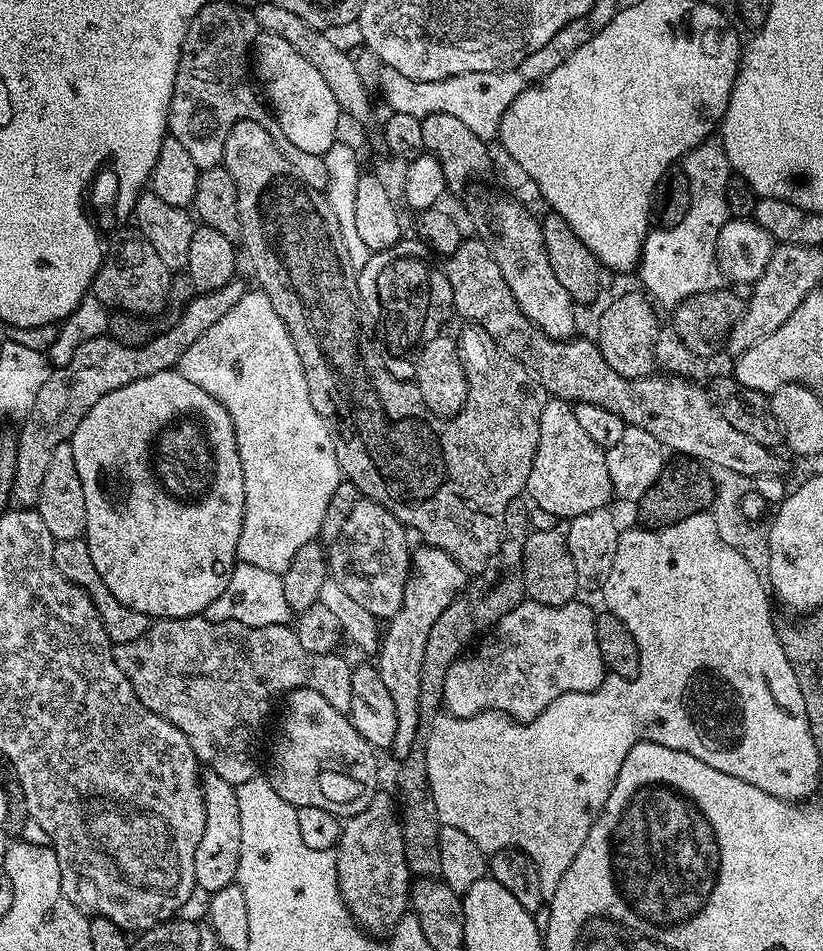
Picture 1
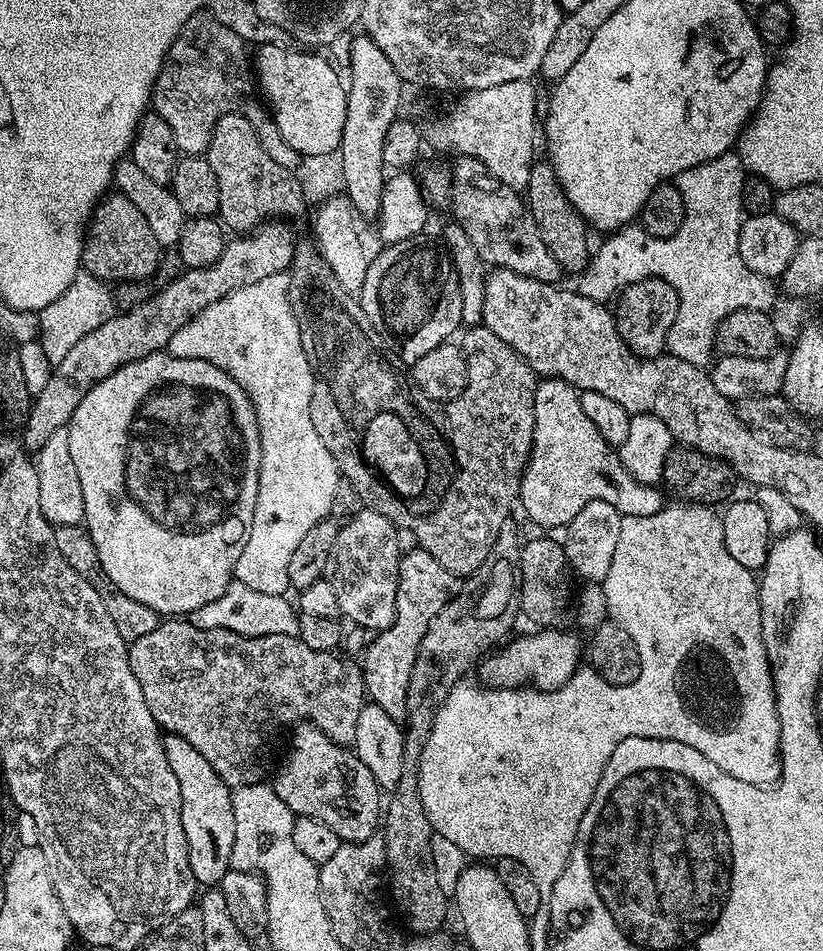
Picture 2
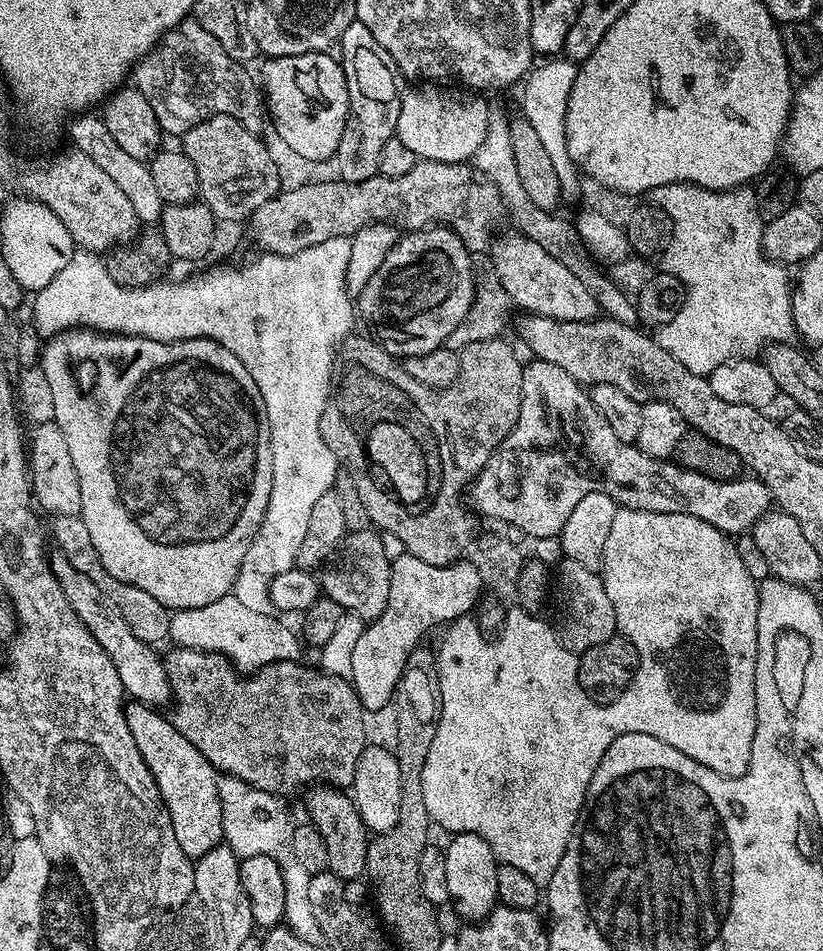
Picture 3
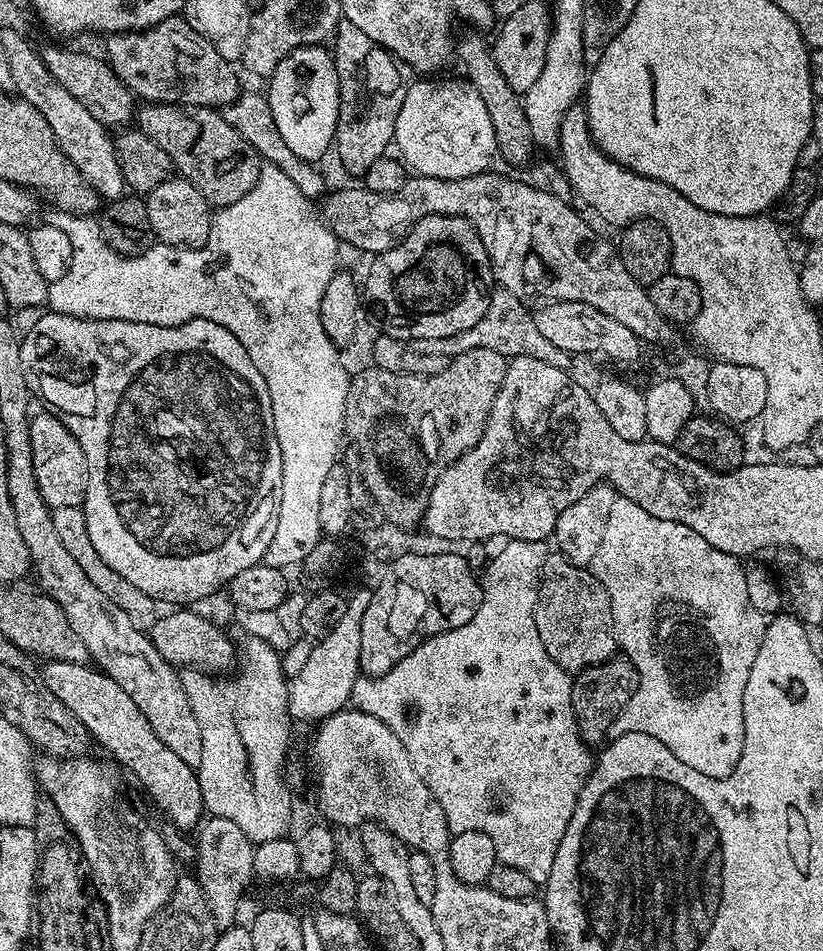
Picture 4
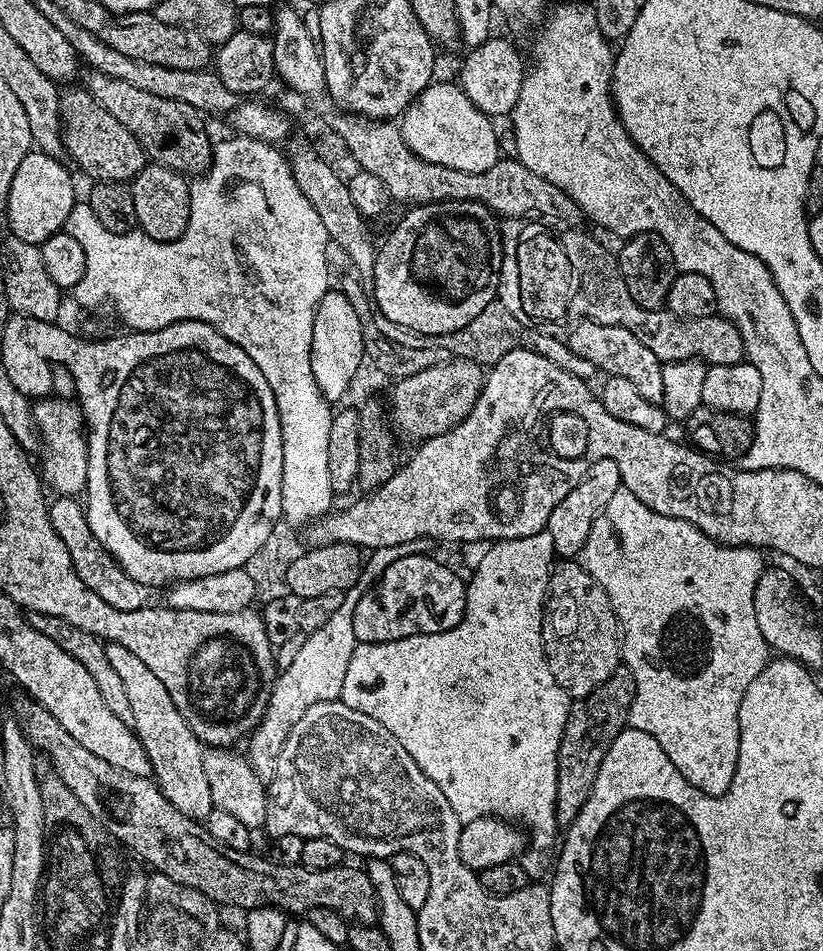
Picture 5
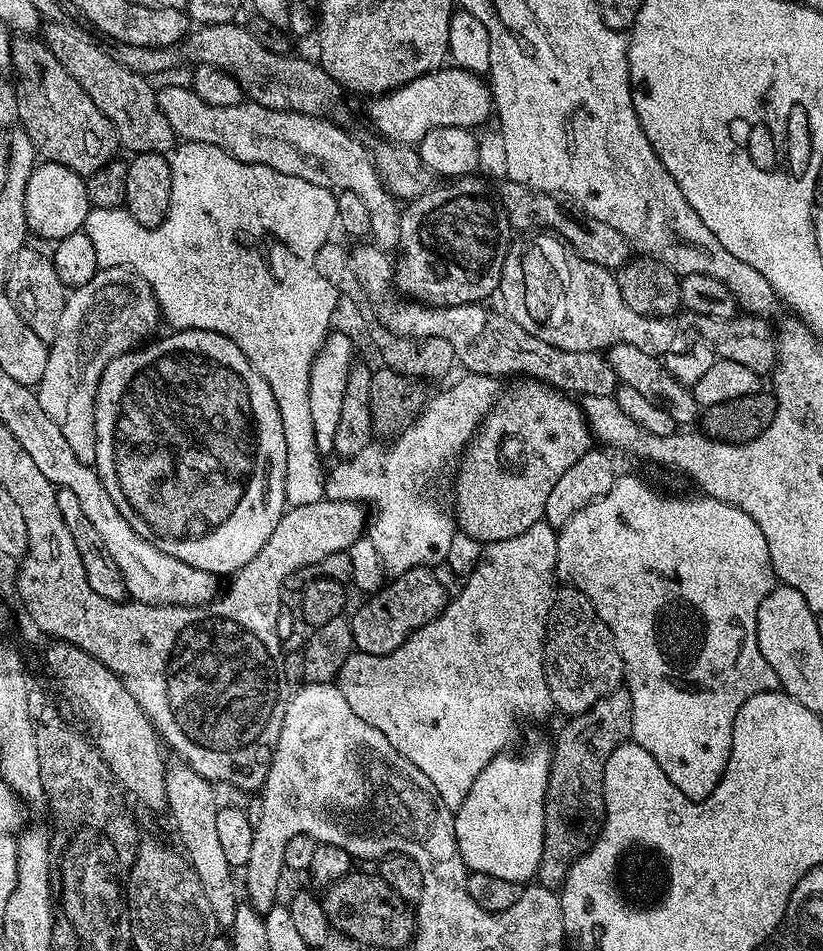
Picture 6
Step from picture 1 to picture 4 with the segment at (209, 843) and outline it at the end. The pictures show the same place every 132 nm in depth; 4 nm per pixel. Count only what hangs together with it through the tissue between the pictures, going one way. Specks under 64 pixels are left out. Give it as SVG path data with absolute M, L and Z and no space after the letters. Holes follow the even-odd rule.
M61 660L47 661L43 665L42 675L50 694L54 694L54 698L58 698L58 702L62 702L62 706L66 706L66 710L70 710L78 722L82 722L89 737L95 743L97 740L121 769L129 768L136 775L145 794L176 827L173 829L195 829L201 823L205 810L196 769L182 762L182 758L178 758L178 754L174 754L174 750L170 750L170 746L166 746L166 742L162 742L162 738L150 730L146 714L134 706L134 698L130 698L130 694L126 694L126 690L122 690L114 678L87 663L71 664Z

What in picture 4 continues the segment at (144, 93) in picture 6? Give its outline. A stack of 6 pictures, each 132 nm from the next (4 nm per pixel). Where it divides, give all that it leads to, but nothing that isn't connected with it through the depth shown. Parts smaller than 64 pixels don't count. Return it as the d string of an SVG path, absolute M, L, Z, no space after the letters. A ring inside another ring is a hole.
M145 103L138 112L138 131L170 154L173 169L190 181L213 209L238 202L258 182L262 167L260 156L219 111L210 108L185 111L174 104Z

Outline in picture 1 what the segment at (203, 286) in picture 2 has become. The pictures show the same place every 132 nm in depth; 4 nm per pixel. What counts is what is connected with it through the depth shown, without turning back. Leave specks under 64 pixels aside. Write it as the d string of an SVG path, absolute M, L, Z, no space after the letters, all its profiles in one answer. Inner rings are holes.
M237 278L213 292L193 295L194 298L185 306L180 321L170 325L165 332L164 329L157 331L156 335L151 340L147 340L145 344L123 344L107 334L95 336L90 338L90 342L82 342L82 346L74 349L70 362L66 362L66 366L49 371L42 390L38 390L38 398L34 398L34 406L19 425L21 428L16 441L16 465L14 466L11 503L22 508L35 506L38 502L38 494L42 490L42 482L46 482L46 470L50 467L50 458L54 458L54 450L58 450L60 444L71 441L74 430L78 430L78 422L82 422L82 418L86 418L90 406L94 406L94 402L98 402L98 398L110 394L110 390L118 390L130 382L138 382L138 378L150 378L150 374L158 374L167 368L175 369L179 365L184 351L192 343L198 342L198 338L202 338L202 334L206 334L206 330L210 330L210 326L214 326L214 322L221 320L226 315L226 310L238 306L238 302L244 297L246 291L246 285L242 280Z

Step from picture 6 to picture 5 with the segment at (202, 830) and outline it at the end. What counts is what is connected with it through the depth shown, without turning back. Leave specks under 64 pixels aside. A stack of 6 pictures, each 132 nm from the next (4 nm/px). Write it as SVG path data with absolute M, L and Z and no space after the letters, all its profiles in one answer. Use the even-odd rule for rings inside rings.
M105 643L106 658L110 658L110 666L114 666L118 678L122 678L122 700L132 711L130 723L136 737L142 742L150 758L152 773L156 784L166 794L170 806L192 820L207 821L213 810L210 782L206 782L206 766L204 765L205 745L200 743L190 730L186 718L174 706L174 698L170 698L170 690L162 686L154 670L149 670L146 662L130 654L126 646Z

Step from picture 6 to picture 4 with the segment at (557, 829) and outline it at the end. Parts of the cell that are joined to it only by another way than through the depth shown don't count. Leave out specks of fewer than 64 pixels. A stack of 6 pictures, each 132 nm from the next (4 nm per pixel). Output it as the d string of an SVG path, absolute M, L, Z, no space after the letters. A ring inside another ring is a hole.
M613 658L575 673L572 681L572 709L576 715L576 725L580 728L580 738L585 744L600 746L605 743L609 735L607 732L613 731L618 714L622 714L625 706L631 704L639 677L636 667L626 658Z

